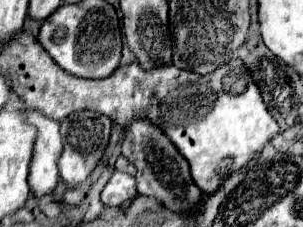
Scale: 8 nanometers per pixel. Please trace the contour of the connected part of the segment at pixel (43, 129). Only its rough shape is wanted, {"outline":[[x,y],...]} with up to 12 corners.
{"outline":[[35,109],[25,121],[37,127],[29,187],[39,197],[59,183],[63,151],[59,123]]}

